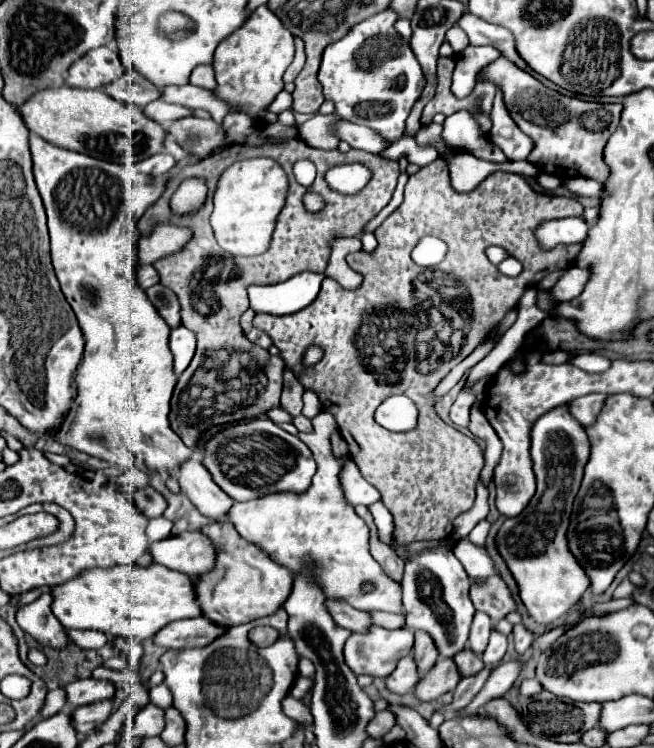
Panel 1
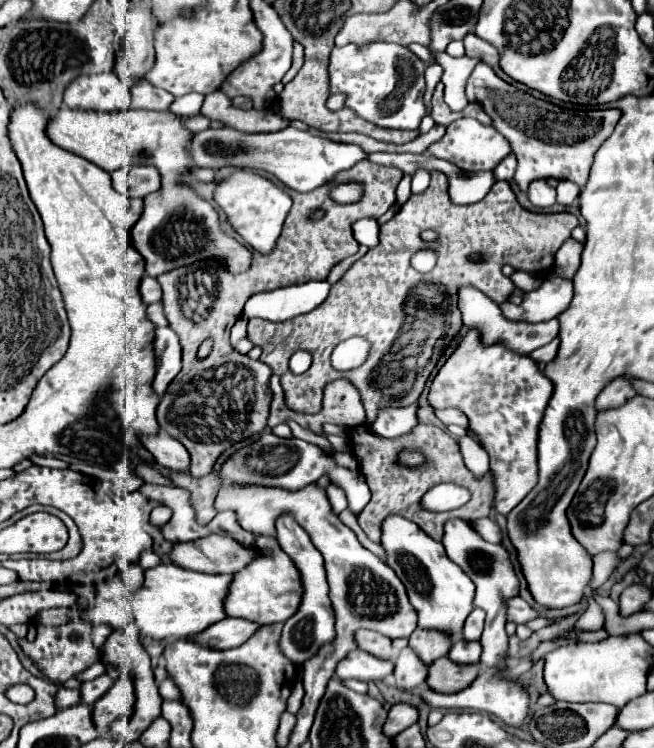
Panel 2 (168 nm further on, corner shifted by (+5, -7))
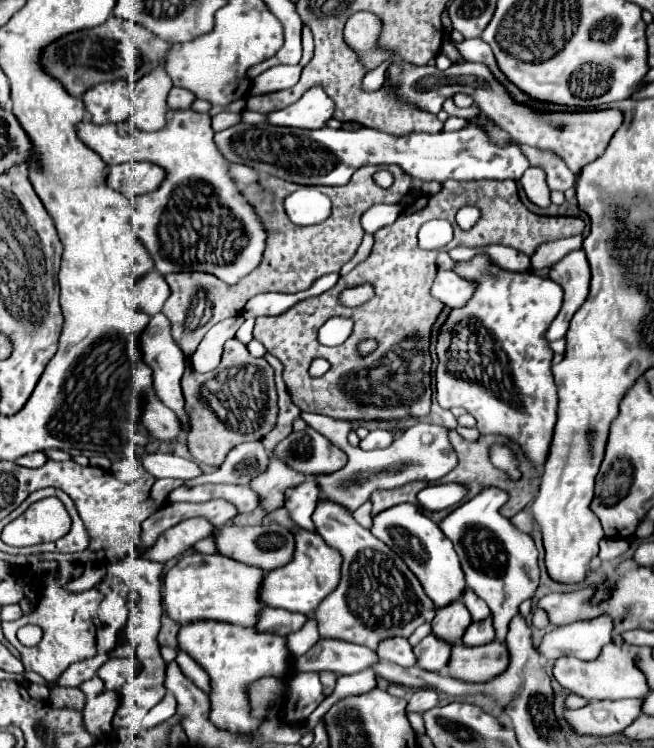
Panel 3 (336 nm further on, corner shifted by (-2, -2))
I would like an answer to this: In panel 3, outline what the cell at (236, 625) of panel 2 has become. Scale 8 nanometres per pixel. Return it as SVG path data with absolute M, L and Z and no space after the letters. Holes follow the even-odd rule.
M267 607L267 609L261 611L259 623L255 627L265 631L265 633L277 633L281 637L287 637L289 633L299 631L307 623L307 619L309 617L303 615L303 613L291 613L291 611L285 611L285 609Z

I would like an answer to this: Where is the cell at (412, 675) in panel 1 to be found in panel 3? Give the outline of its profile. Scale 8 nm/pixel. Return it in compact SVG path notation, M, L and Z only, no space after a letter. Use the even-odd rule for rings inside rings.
M427 635L413 651L417 655L417 665L429 671L445 671L449 659L451 659L453 643L439 639L437 635Z

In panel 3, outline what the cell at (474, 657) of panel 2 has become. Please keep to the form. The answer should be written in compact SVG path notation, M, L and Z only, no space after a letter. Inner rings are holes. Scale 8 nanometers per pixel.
M487 617L485 621L473 621L463 633L463 643L465 645L485 645L493 639L495 639L493 617Z

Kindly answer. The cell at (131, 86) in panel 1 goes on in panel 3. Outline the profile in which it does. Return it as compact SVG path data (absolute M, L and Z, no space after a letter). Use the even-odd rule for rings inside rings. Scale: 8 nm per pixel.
M173 87L169 93L169 107L171 109L189 109L195 99L197 97L191 91L181 89L181 87Z

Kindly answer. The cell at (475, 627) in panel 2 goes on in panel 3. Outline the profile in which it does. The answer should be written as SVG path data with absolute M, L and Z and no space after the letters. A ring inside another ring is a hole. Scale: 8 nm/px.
M465 589L463 591L463 603L465 603L465 607L469 609L469 613L471 613L471 617L473 617L473 621L481 621L481 619L485 619L485 617L489 617L491 613L489 613L489 607L485 605L485 601L481 599L481 597L477 597L475 595L475 591L473 589Z

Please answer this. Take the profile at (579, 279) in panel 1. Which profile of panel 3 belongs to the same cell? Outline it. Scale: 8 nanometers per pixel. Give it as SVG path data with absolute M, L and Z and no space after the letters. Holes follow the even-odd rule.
M477 253L469 261L455 263L453 271L461 279L475 283L475 293L461 309L449 309L445 323L439 327L435 345L439 357L435 373L437 401L443 409L463 407L467 413L471 413L477 419L479 433L505 435L511 441L519 443L529 459L541 469L551 445L557 411L557 387L551 373L553 351L549 347L549 341L545 339L545 333L561 309L561 287L555 281L539 277L531 271L513 273L501 269L485 253Z

